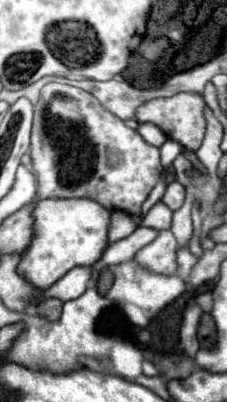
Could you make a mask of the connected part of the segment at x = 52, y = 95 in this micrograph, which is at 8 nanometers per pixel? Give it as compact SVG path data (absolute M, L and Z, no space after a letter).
M52 82L44 88L42 102L46 104L44 112L44 134L50 140L34 140L34 146L40 144L42 152L30 152L32 166L38 178L38 194L36 198L90 198L102 204L108 210L124 210L132 216L140 216L142 202L146 200L152 186L158 182L162 174L160 152L156 146L150 146L142 140L142 136L128 128L118 116L108 112L90 92L80 88Z

